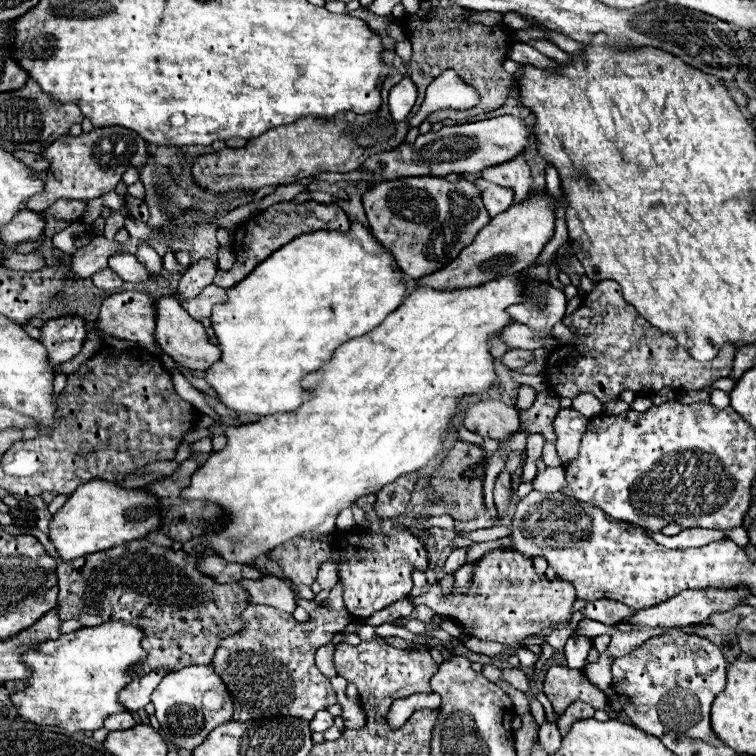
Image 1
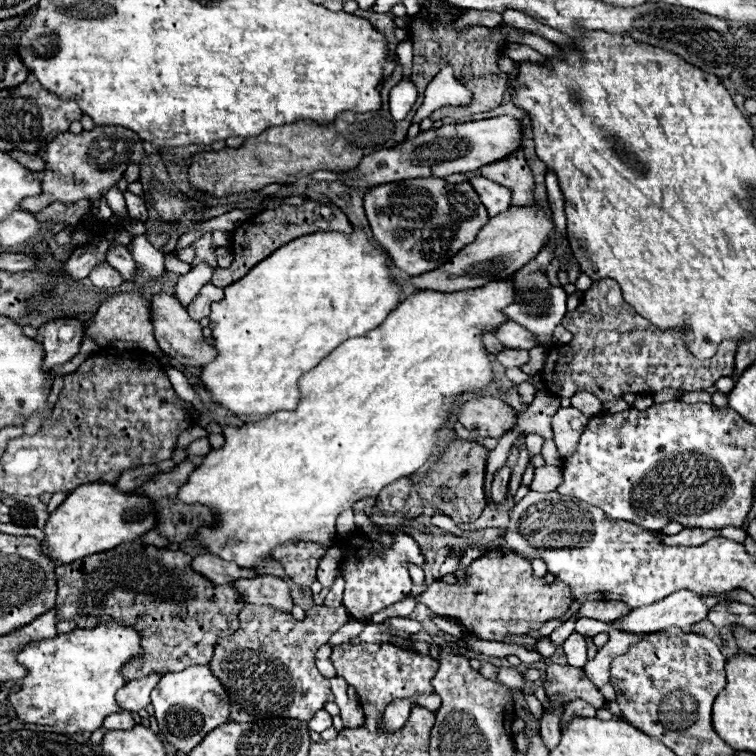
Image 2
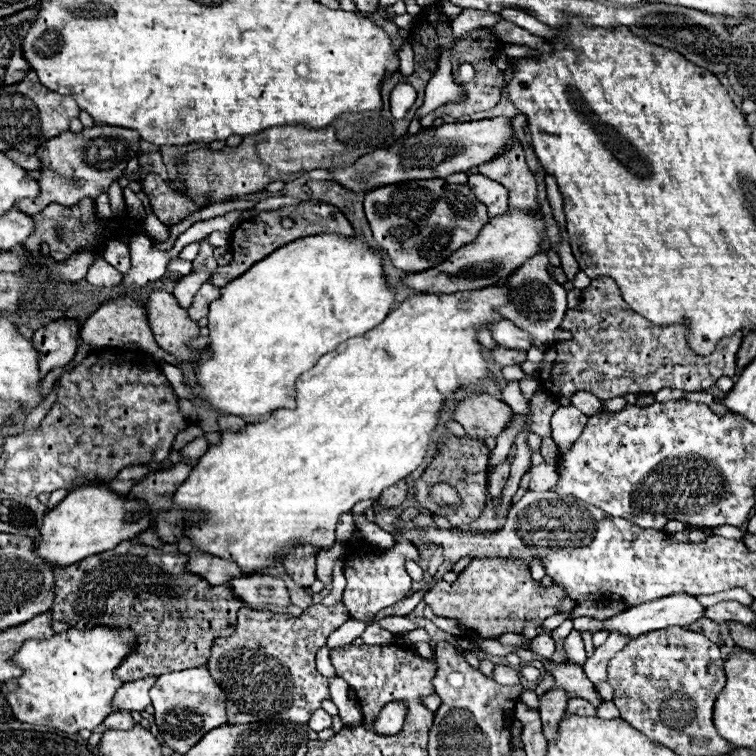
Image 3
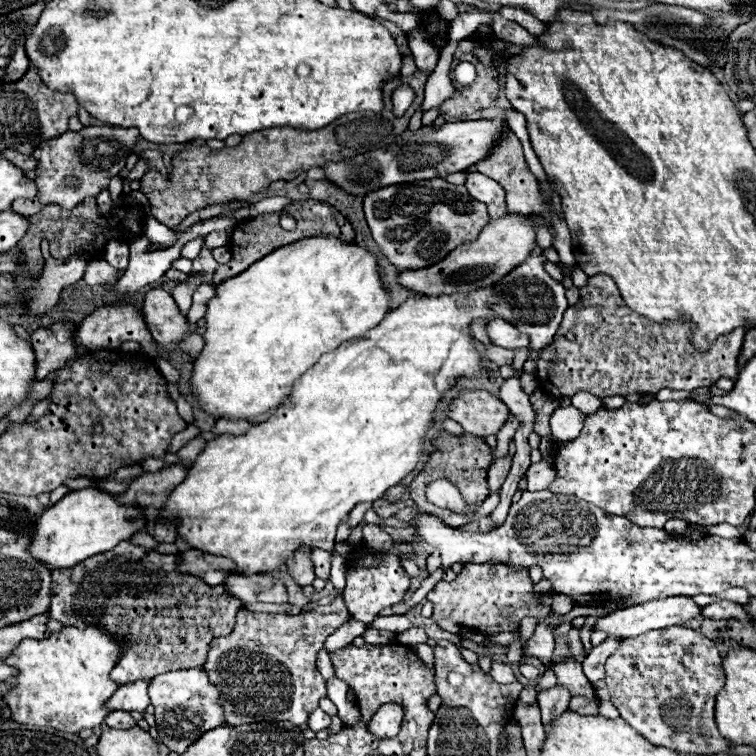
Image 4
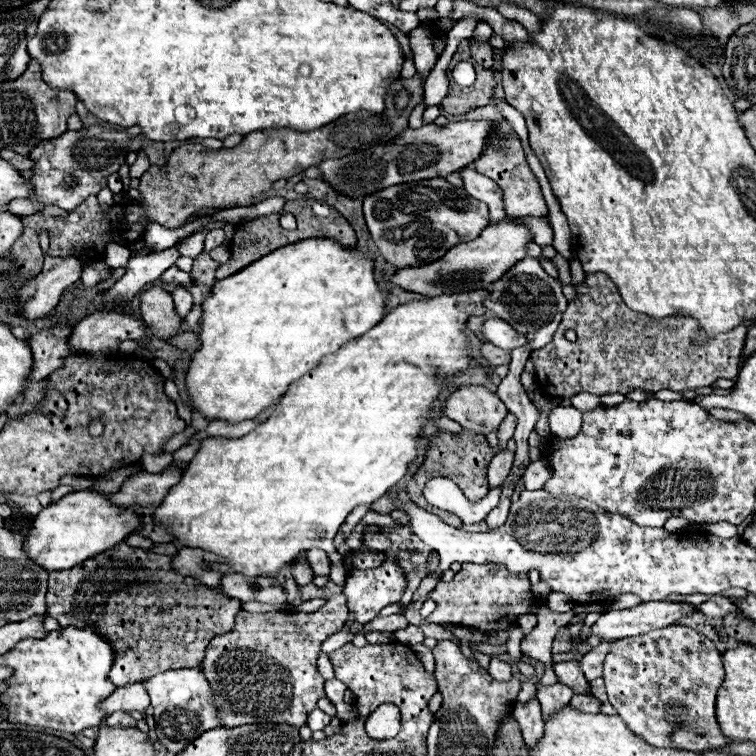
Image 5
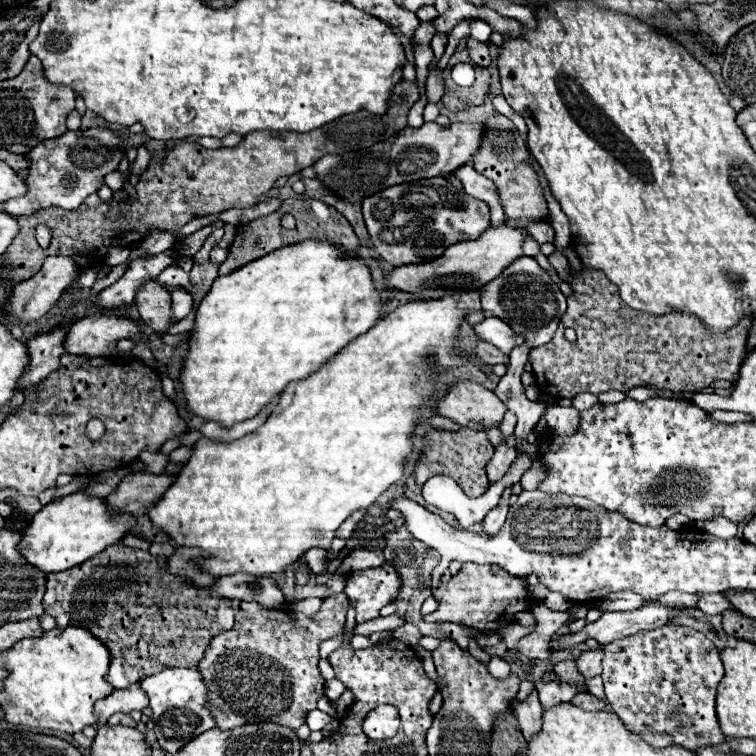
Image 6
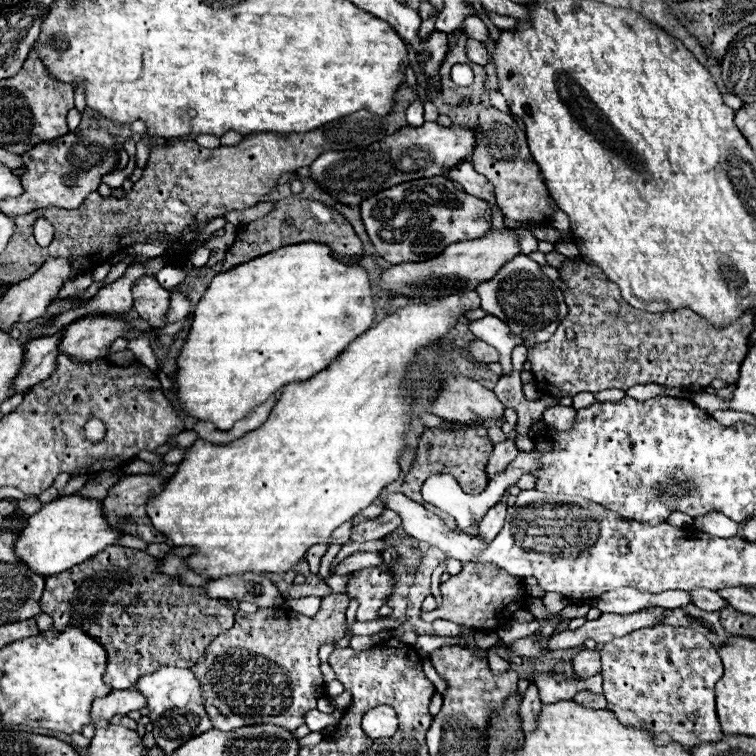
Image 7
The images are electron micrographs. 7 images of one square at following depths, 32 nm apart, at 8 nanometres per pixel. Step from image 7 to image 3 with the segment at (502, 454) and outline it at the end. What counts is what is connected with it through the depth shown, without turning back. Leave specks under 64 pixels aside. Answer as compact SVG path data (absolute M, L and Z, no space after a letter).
M506 460L506 462L502 462L500 466L496 466L494 472L490 474L490 496L492 496L492 498L496 498L496 500L502 498L502 490L504 490L504 486L506 486L508 476L510 476L510 464L508 464L508 460Z

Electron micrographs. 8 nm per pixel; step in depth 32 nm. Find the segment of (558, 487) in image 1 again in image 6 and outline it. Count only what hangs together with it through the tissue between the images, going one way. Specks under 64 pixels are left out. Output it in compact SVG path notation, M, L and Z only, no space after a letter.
M540 462L532 464L532 468L526 470L524 476L522 476L522 480L520 480L522 488L524 488L524 490L534 490L534 488L538 488L538 486L542 484L544 476L546 476L544 472L546 472L546 470L544 470L544 464L540 464Z

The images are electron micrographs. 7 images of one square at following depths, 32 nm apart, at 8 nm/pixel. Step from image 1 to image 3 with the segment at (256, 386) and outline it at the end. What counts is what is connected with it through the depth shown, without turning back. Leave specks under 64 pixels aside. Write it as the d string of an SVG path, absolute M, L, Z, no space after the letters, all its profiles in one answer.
M316 234L316 236L304 236L300 240L294 240L292 244L286 244L284 248L272 252L272 256L266 256L264 260L256 262L246 274L232 280L224 288L220 288L220 292L222 292L222 298L214 300L210 304L210 314L208 314L208 330L210 330L210 346L208 348L212 350L212 356L210 356L210 360L198 364L196 384L202 388L212 410L222 410L232 416L258 416L258 414L270 414L278 408L294 408L296 406L296 380L298 380L298 376L308 372L324 354L332 352L344 340L354 338L354 336L362 336L368 330L376 328L388 316L388 312L394 306L394 298L396 298L396 290L390 288L390 284L386 282L386 272L382 266L380 252L372 250L366 244L366 240L358 234L354 234L350 238L342 236L342 234Z

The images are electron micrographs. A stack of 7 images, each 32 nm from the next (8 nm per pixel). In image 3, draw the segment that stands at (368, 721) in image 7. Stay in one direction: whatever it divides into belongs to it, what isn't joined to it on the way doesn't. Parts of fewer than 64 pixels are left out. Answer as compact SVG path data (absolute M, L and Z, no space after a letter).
M390 702L390 704L386 704L382 708L382 712L378 714L376 722L374 722L376 734L392 736L392 734L400 732L406 714L408 714L408 704L406 702Z

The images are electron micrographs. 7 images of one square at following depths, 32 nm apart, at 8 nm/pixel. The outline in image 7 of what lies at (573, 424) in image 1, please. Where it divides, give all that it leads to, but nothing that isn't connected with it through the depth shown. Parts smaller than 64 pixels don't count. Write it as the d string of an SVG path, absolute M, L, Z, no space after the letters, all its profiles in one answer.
M550 406L544 410L542 420L558 432L568 432L572 430L572 424L576 422L576 414L578 412L572 406Z

